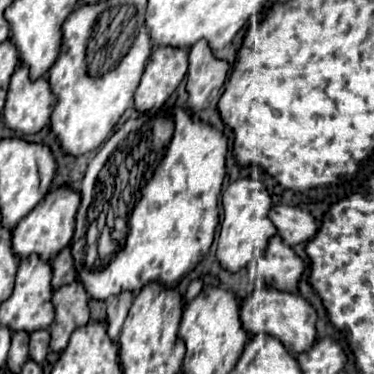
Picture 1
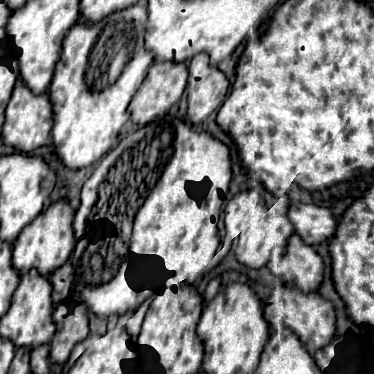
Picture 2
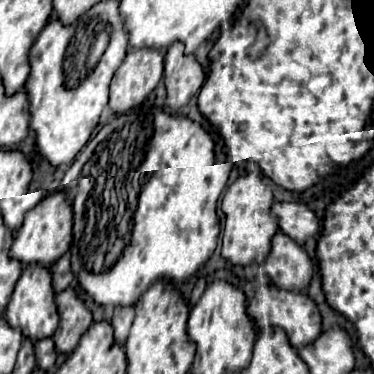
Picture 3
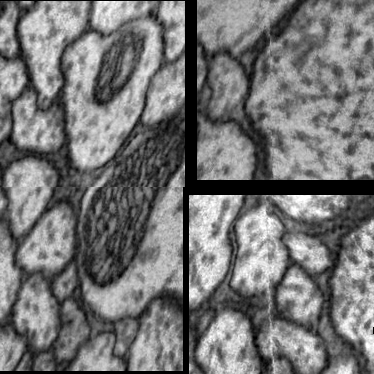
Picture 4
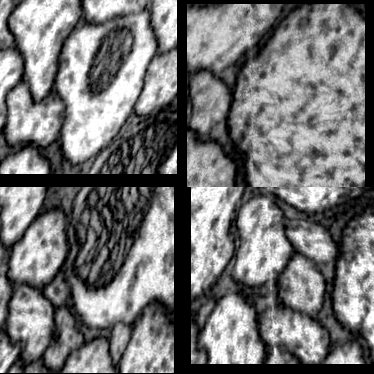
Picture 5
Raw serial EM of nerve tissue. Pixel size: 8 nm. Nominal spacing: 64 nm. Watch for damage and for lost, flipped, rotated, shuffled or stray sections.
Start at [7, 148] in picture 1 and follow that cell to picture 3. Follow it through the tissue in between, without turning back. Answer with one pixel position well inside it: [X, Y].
[3, 176]

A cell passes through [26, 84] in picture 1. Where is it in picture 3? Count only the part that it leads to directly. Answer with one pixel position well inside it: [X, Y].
[4, 120]

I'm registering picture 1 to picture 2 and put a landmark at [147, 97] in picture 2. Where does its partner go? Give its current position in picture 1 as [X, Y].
[149, 89]

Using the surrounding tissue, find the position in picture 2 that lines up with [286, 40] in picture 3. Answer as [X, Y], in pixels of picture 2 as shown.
[312, 61]

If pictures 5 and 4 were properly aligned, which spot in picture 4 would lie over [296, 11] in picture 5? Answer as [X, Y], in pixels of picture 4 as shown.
[315, 0]

